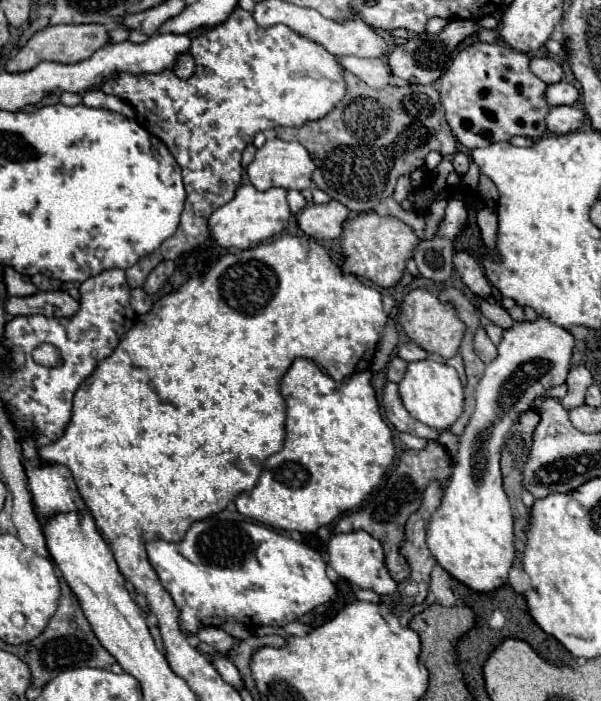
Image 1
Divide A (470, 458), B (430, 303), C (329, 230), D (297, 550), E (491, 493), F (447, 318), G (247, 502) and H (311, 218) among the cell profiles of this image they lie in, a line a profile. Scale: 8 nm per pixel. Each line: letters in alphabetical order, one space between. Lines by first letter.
A E
B F
C H
D
G

